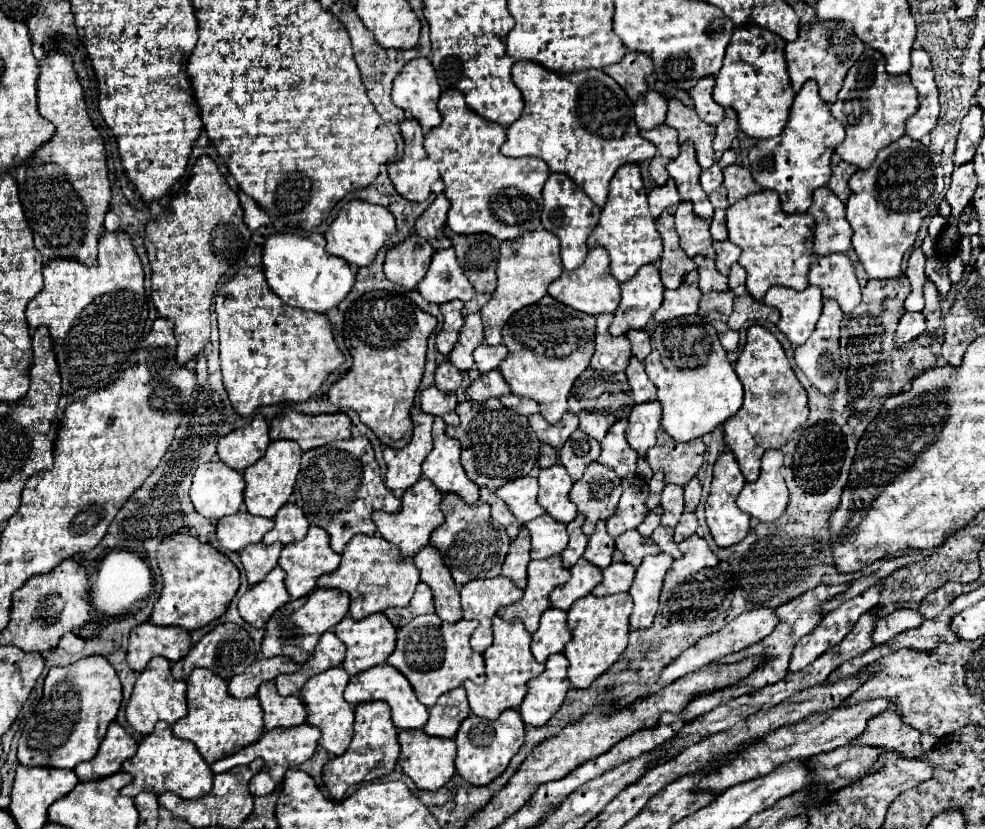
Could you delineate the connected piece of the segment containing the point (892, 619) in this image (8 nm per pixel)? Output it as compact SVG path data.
M898 608L896 612L884 616L880 622L876 622L876 628L874 628L874 634L872 634L874 644L884 644L890 638L894 638L896 634L900 634L904 630L910 630L910 628L916 628L922 622L924 622L924 618L918 610Z

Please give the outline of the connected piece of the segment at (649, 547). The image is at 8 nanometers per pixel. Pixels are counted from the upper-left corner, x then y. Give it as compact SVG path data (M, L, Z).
M628 530L620 538L616 538L616 548L624 554L624 560L634 568L640 566L644 556L660 552L660 548L650 538L640 536L638 530Z

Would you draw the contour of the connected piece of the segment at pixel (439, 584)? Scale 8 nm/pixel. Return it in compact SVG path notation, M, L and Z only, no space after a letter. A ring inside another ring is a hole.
M424 546L414 556L414 566L420 570L420 580L432 588L436 614L446 622L458 622L462 618L460 594L436 548Z

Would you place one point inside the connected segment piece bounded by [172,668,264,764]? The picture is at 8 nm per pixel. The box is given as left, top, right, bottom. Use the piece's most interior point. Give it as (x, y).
(219, 725)

